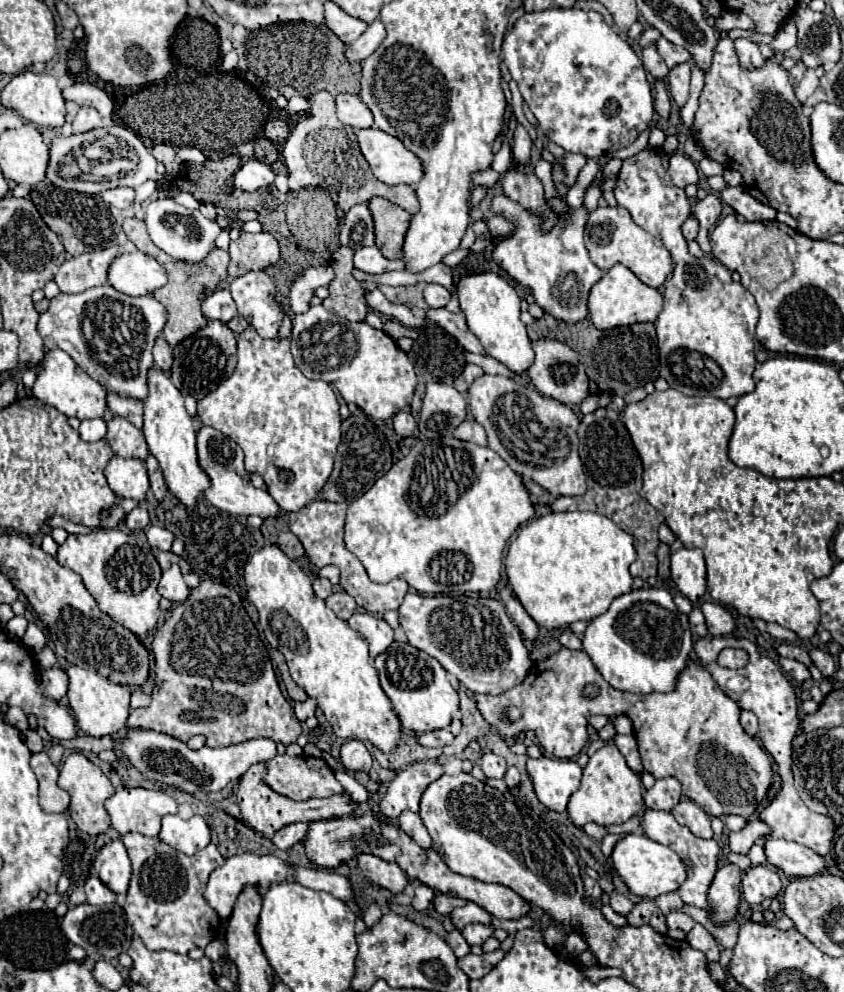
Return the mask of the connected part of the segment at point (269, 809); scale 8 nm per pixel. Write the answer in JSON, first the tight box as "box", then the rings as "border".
{"box":[238,763,358,839],"border":[[[258,763],[256,767],[250,767],[242,779],[240,779],[240,789],[238,789],[238,807],[242,813],[242,821],[244,825],[248,825],[250,829],[254,829],[258,835],[270,839],[278,829],[290,825],[290,823],[298,823],[298,821],[314,821],[314,819],[330,819],[330,817],[346,817],[350,813],[354,813],[358,809],[358,803],[352,801],[352,797],[348,793],[338,793],[332,795],[328,799],[308,799],[308,801],[292,801],[286,799],[278,793],[274,793],[264,781],[264,771],[266,767],[262,763]]]}

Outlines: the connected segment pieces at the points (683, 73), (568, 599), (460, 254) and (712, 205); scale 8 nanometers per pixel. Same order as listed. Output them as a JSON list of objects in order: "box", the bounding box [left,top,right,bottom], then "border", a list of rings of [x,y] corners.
[{"box":[668,65,690,107],"border":[[[678,65],[678,69],[670,69],[668,75],[668,91],[678,107],[684,107],[688,101],[688,85],[690,85],[690,65]]]},{"box":[506,511,636,629],"border":[[[574,511],[574,513],[548,513],[544,517],[532,519],[530,523],[522,525],[518,537],[510,543],[506,555],[506,573],[508,583],[512,585],[516,597],[520,599],[522,607],[528,615],[546,629],[568,627],[580,619],[594,619],[610,607],[610,603],[632,591],[632,575],[630,565],[636,559],[636,551],[632,545],[632,537],[624,533],[614,521],[604,515],[590,513],[590,511]]]},{"box":[442,249,469,268],"border":[[[457,249],[449,254],[447,254],[443,259],[442,262],[445,265],[453,268],[454,266],[458,265],[462,260],[464,260],[469,255],[468,250]]]},{"box":[694,193,722,253],"border":[[[708,193],[702,201],[696,203],[694,207],[694,217],[700,221],[700,233],[698,233],[698,243],[704,249],[704,253],[710,253],[710,241],[708,241],[708,227],[716,223],[722,211],[722,201],[714,193]]]}]

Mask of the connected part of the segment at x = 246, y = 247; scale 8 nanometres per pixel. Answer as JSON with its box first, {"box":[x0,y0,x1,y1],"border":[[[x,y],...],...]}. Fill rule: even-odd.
{"box":[228,233,280,277],"border":[[[242,233],[230,243],[228,275],[240,277],[248,271],[262,271],[280,259],[278,241],[270,233]]]}

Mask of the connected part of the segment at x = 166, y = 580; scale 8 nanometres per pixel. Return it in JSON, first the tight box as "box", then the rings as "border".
{"box":[158,565,190,603],"border":[[[172,565],[168,571],[162,573],[162,579],[160,579],[160,585],[158,585],[158,593],[160,593],[162,597],[166,597],[168,601],[172,601],[172,603],[182,603],[182,601],[186,601],[190,589],[188,589],[188,585],[184,583],[178,565]]]}

